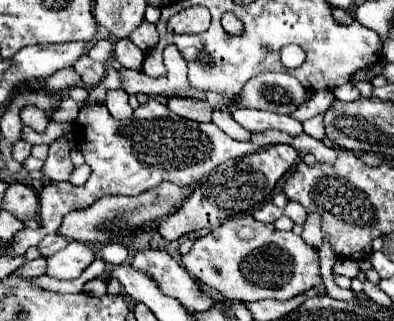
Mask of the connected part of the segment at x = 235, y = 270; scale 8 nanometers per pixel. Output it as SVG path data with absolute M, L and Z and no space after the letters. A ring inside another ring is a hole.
M253 216L225 220L219 228L199 238L183 256L183 266L195 280L219 290L229 300L241 302L263 298L289 300L321 282L315 248L305 244L301 236L295 236L293 232L279 232L273 224L257 222ZM243 226L253 228L253 236L241 238L239 228Z

